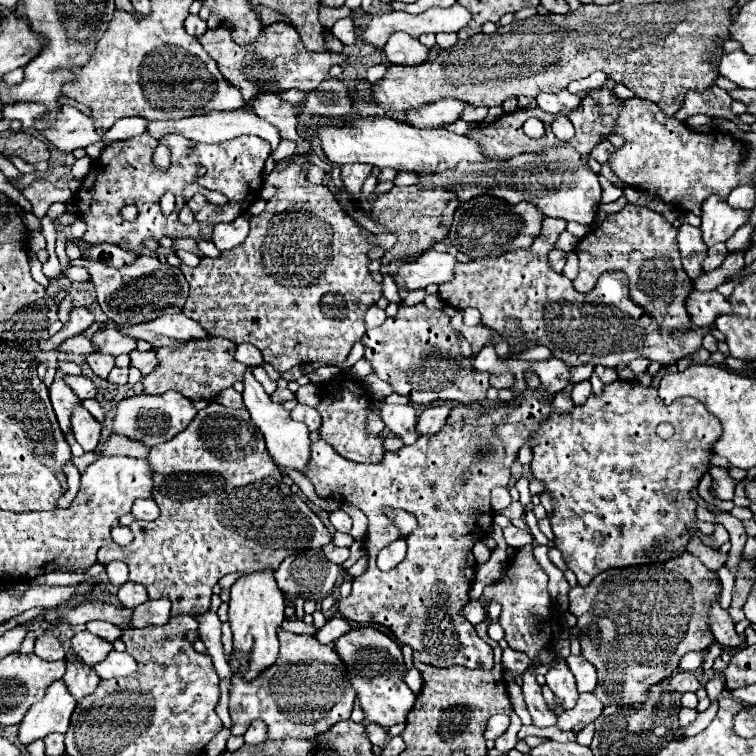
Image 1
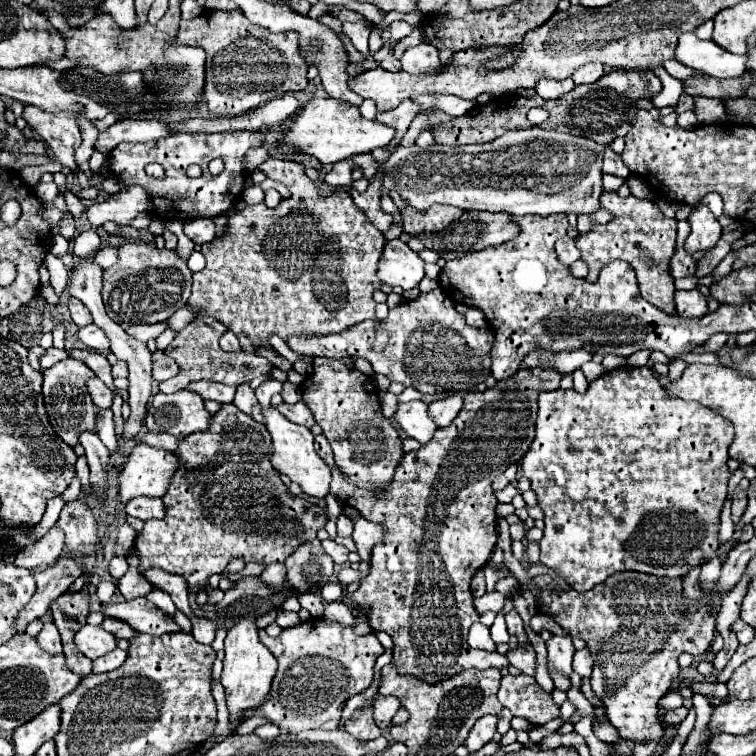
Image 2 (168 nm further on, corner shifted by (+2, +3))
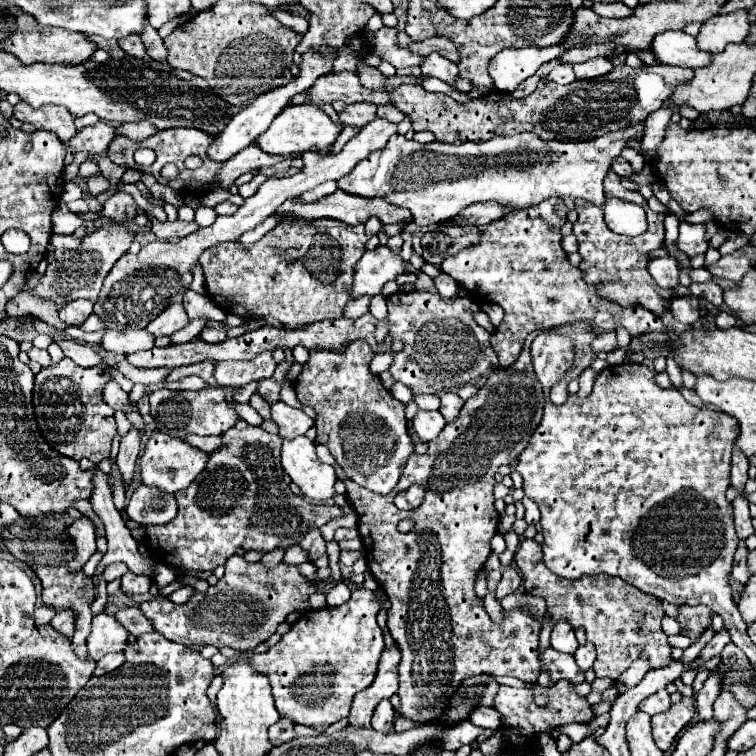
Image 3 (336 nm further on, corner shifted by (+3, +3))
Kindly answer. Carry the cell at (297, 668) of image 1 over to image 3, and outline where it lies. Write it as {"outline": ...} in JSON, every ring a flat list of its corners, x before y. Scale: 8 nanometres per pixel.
{"outline":[[357,587,353,589,351,599,339,607,325,607,317,611,311,609,303,613,301,619,291,625,291,631,283,635,277,645,273,645,267,653,255,653,249,659,251,667,257,667,259,673,267,675,271,683,271,695,275,699,275,707,279,715,285,715,295,723,313,727,319,733,323,733,329,725,349,715,353,697,373,683,377,675,381,649,385,649,383,633,377,625,379,609,381,609,379,597,365,587]]}

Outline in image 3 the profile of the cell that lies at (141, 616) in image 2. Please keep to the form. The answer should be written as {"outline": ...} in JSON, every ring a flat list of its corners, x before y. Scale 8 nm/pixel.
{"outline":[[233,555,225,563,223,579,219,579,217,585,209,587,205,593,195,591,185,605,155,599,141,603,139,609,153,621,155,631,175,643,193,649,213,645,217,649,231,647,235,651,251,651,259,643,267,641,291,611,305,613,309,609,307,599,315,591,317,585,303,577,297,565,287,565,281,561,277,567,269,569,261,561,247,563,241,555]]}

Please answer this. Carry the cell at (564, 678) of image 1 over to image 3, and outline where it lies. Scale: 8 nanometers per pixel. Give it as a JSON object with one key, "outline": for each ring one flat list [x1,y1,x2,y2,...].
{"outline":[[557,621,557,627,551,631,551,647,561,653,573,653,577,649,575,631,567,621]]}

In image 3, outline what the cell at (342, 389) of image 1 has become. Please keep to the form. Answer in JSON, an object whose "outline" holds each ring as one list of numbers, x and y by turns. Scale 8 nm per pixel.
{"outline":[[363,339,351,341,349,347,339,353,321,349,309,351,309,359,295,381,295,391,303,405,317,411,315,445,325,445,351,481,387,495,397,485,407,459,415,449,407,431,405,405,369,371,371,359,373,351]]}

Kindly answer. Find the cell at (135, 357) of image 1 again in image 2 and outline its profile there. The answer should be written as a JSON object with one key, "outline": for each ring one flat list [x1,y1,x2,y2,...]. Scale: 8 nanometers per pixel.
{"outline":[[162,351,152,353,152,377,156,381,166,381,176,373,178,373,178,365,168,355,164,355]]}

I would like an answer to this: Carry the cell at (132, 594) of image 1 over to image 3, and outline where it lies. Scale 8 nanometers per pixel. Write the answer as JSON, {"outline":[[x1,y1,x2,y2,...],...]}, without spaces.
{"outline":[[125,573,121,579,121,589,127,593,147,593,151,587,151,579,147,575,135,575,135,573]]}

